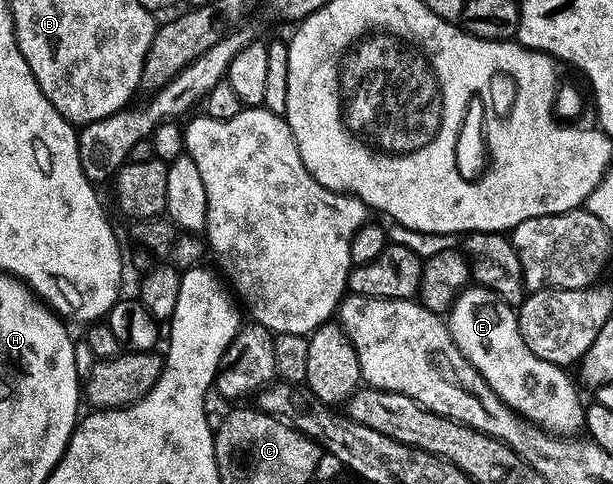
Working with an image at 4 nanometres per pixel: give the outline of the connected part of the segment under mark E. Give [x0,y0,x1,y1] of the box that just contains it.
[446,285,586,437]

